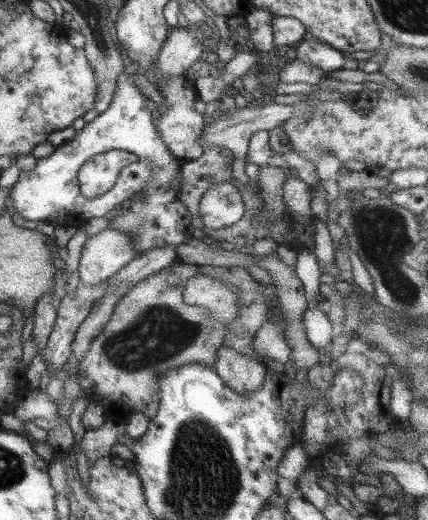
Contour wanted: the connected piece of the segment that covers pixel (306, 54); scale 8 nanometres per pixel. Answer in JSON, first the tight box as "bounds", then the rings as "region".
{"bounds":[294,38,345,73],"region":[[[315,38],[311,40],[305,40],[305,42],[299,42],[299,46],[294,46],[295,58],[301,62],[311,62],[313,67],[321,69],[324,73],[333,70],[343,69],[343,59],[345,57],[341,54],[341,51],[333,48],[327,48],[325,44],[317,42]]]}

